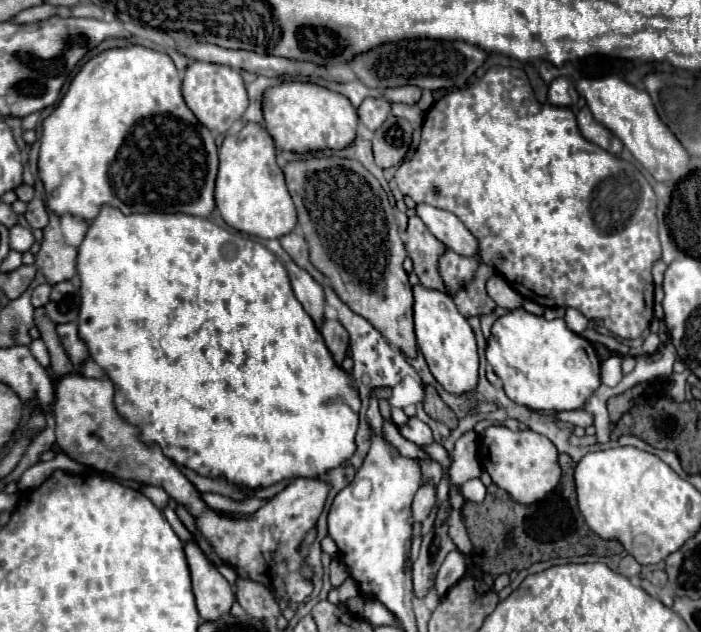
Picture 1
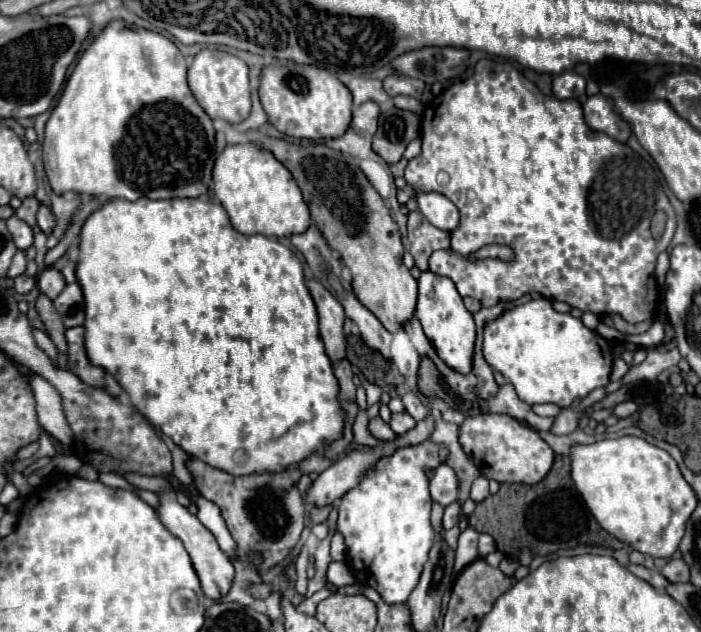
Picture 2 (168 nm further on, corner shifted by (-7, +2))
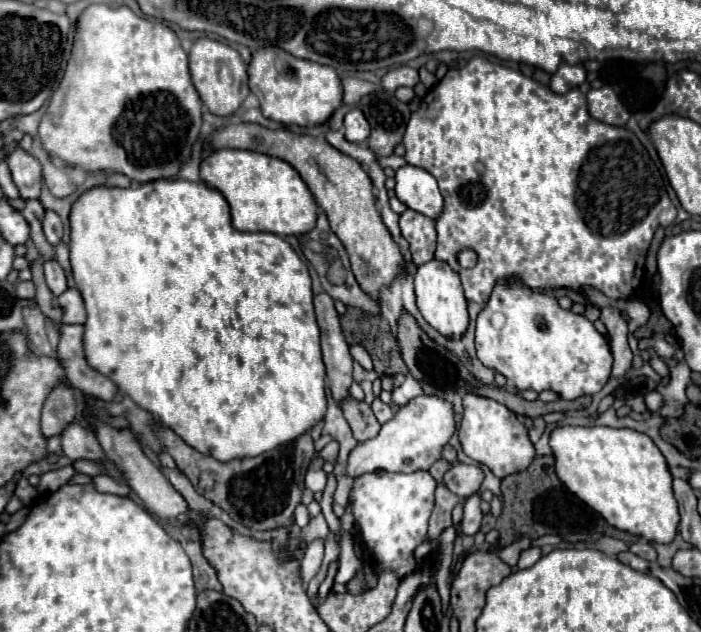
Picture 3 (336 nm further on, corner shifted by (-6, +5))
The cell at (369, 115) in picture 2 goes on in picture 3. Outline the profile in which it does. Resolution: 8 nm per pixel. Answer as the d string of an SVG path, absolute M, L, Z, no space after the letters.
M356 107L352 109L350 113L346 113L344 117L344 127L346 127L346 139L348 141L366 141L368 135L370 135L370 125L368 121L364 119L364 113Z

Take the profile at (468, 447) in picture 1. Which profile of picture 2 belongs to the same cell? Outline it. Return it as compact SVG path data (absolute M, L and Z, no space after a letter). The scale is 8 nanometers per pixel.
M453 502L453 504L449 504L449 506L445 508L445 516L443 516L443 526L445 526L445 530L453 528L453 526L459 522L459 512L461 512L461 508L459 508L457 502Z

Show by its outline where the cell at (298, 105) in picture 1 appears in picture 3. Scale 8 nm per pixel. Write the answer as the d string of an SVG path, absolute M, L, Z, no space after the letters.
M280 47L260 49L252 55L248 65L250 91L258 97L264 117L274 119L282 125L298 127L316 127L330 121L334 111L342 105L342 83L332 67L318 65L306 59L296 59Z

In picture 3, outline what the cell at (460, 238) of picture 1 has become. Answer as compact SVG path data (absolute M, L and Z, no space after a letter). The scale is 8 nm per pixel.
M404 165L396 171L396 197L410 209L420 211L430 219L438 219L444 211L444 197L436 179L414 165Z

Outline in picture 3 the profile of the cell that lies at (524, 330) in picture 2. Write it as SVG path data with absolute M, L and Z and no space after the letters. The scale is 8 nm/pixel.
M516 279L508 285L500 281L480 311L476 319L476 351L486 367L502 373L518 391L554 391L562 399L598 393L612 369L606 337L584 315L560 309L554 297L534 293Z

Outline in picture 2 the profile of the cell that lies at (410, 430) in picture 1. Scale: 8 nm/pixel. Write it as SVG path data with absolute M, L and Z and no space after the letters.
M399 412L399 414L391 414L391 420L389 420L389 426L395 434L405 434L409 432L411 428L415 428L415 420L407 414L407 412Z

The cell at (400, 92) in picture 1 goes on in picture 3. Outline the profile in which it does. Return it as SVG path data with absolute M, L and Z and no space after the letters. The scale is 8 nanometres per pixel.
M396 67L390 69L384 77L382 77L382 87L386 91L396 91L398 87L414 87L418 83L418 71L412 67Z

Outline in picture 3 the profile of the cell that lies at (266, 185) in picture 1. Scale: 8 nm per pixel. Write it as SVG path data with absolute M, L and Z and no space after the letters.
M242 149L214 151L200 165L202 181L220 191L230 205L232 225L238 231L268 231L276 235L302 235L316 223L316 201L298 171L282 159Z

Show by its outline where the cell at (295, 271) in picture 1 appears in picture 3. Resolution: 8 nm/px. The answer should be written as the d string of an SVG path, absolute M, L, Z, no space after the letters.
M318 293L314 297L316 321L322 331L322 355L326 373L330 379L330 389L334 399L340 403L350 389L352 383L352 355L348 343L344 341L340 329L340 317L334 309L334 299L328 293Z

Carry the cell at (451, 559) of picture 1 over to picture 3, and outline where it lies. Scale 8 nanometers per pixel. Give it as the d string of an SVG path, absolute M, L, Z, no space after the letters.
M472 495L464 503L464 519L460 529L464 535L476 535L482 523L482 509L480 509L480 495Z

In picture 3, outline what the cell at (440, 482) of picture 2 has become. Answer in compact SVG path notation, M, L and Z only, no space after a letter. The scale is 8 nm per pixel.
M452 463L452 467L444 473L444 485L458 497L470 497L478 491L484 475L480 467L476 465L464 465L464 463Z

